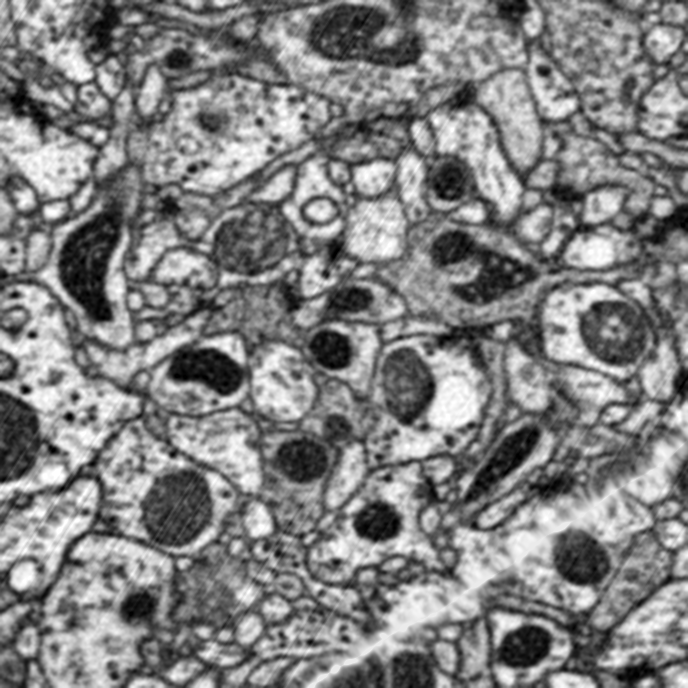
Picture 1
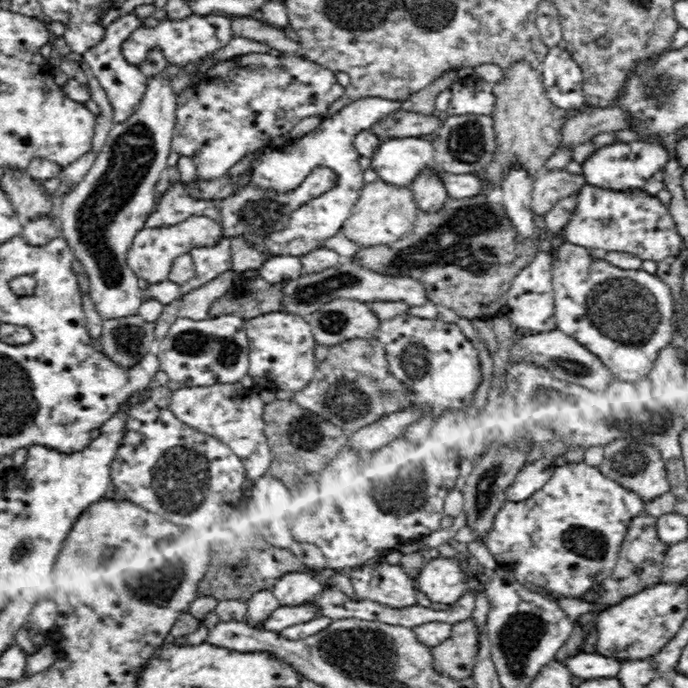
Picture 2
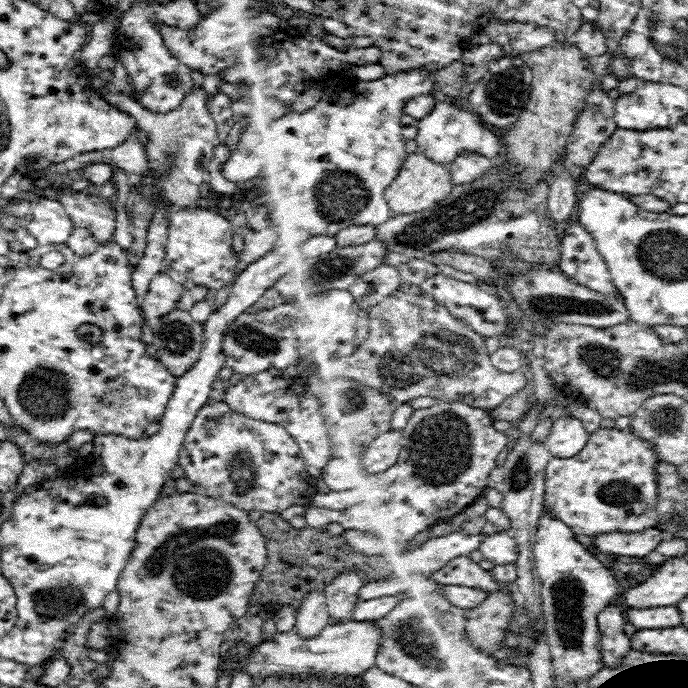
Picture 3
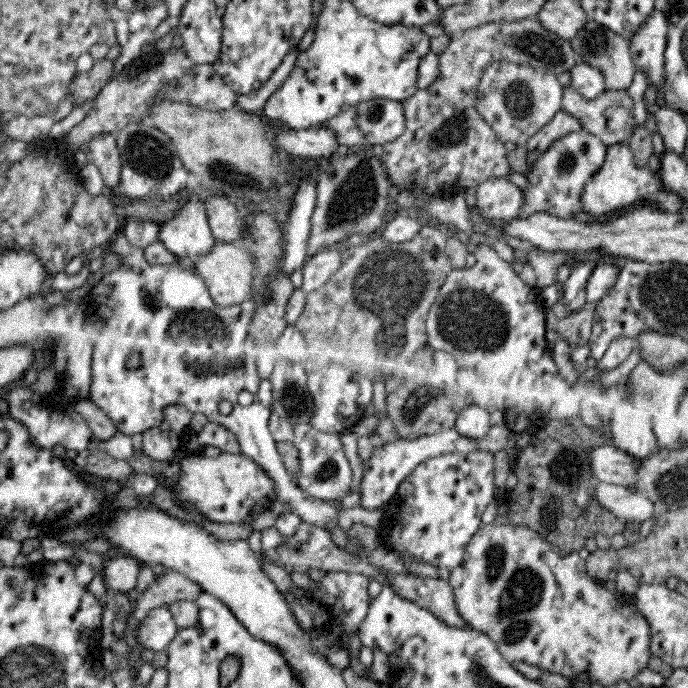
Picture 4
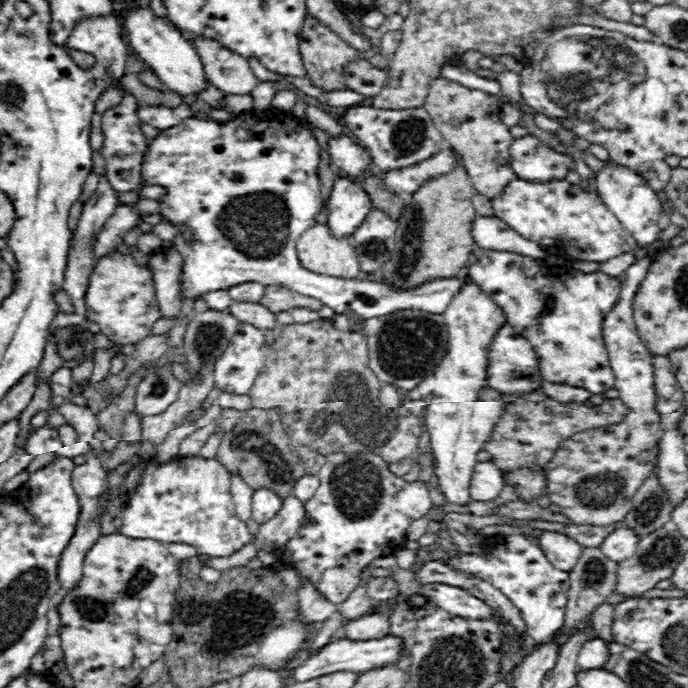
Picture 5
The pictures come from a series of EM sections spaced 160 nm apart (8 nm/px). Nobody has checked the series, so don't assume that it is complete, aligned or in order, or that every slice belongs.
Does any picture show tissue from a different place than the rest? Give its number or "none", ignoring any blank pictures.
none

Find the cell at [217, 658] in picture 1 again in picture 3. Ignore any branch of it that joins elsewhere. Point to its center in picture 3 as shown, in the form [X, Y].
[434, 555]

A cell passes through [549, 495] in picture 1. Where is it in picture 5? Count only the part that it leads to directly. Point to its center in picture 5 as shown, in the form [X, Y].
[562, 551]

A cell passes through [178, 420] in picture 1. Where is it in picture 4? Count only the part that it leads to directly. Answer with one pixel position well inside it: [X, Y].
[383, 472]

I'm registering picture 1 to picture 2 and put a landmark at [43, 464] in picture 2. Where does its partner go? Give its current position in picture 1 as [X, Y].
[35, 500]

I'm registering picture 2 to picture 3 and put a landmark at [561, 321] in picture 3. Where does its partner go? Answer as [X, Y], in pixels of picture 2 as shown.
[510, 368]

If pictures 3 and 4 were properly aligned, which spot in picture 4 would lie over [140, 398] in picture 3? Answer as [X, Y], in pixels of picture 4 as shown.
[341, 595]

